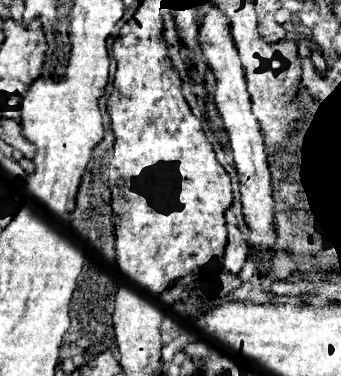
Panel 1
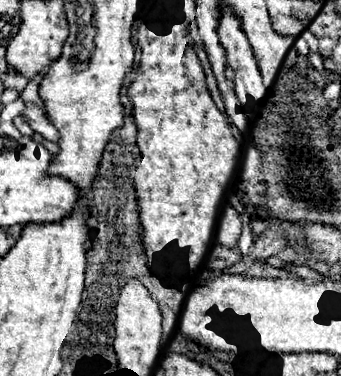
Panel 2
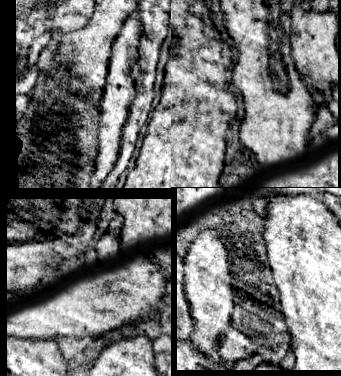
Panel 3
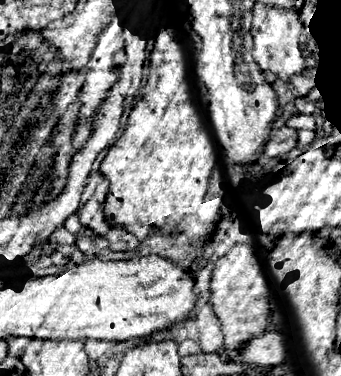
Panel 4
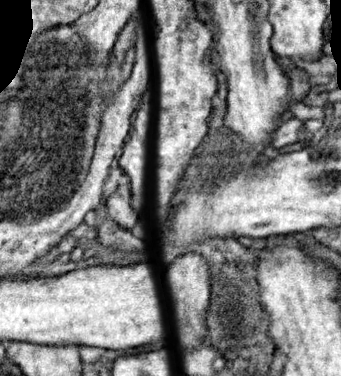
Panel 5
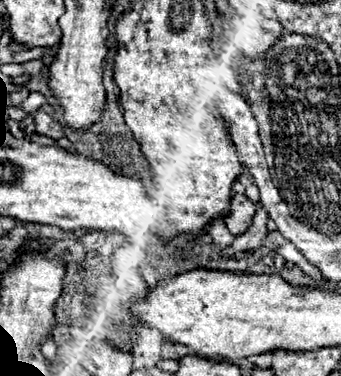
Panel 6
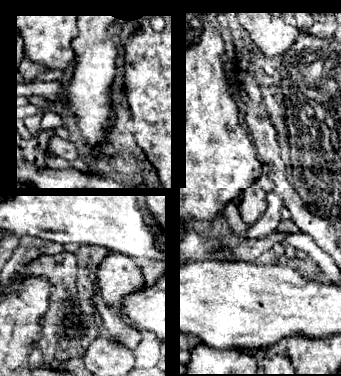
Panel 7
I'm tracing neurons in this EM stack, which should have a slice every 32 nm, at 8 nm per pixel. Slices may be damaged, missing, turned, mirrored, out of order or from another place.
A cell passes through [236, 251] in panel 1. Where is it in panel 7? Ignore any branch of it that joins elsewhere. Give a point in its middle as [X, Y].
[252, 206]

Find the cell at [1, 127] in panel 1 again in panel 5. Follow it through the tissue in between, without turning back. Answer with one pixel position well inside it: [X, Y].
[289, 134]

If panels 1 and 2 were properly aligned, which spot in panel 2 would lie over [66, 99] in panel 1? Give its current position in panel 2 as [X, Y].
[87, 85]

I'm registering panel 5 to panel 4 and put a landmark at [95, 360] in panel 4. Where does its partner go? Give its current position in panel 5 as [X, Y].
[89, 368]

